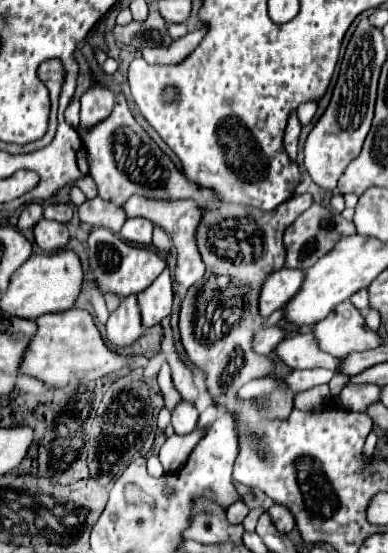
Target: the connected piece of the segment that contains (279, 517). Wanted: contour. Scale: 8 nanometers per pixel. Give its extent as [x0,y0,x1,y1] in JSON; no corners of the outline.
[268,504,296,534]

